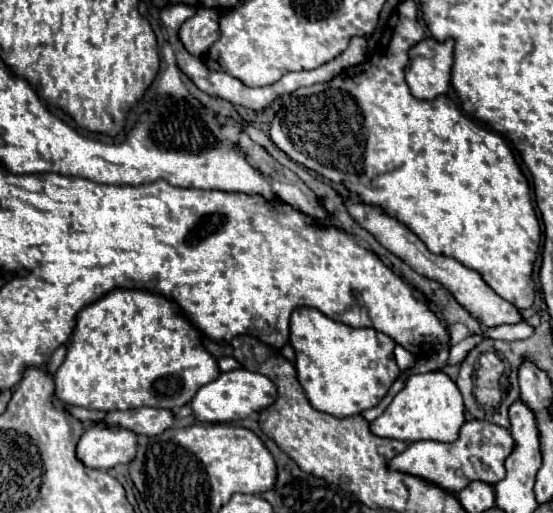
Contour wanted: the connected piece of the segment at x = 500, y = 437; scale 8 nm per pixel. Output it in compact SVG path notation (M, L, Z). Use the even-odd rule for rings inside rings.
M466 421L460 429L460 437L454 443L440 443L440 441L416 441L410 443L408 449L396 459L392 459L390 467L396 471L412 473L418 477L424 477L446 491L458 493L464 489L470 481L484 481L488 485L496 485L500 479L504 479L504 459L512 451L512 437L510 431L488 423L488 421Z

